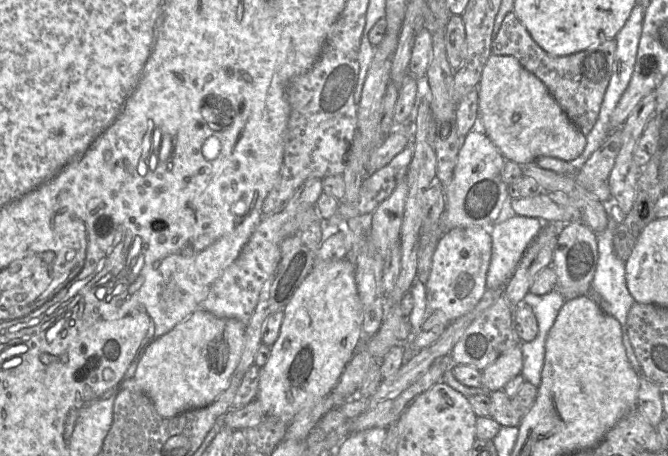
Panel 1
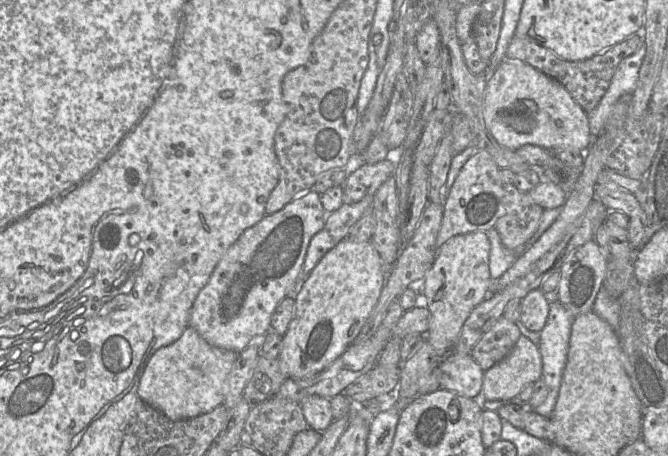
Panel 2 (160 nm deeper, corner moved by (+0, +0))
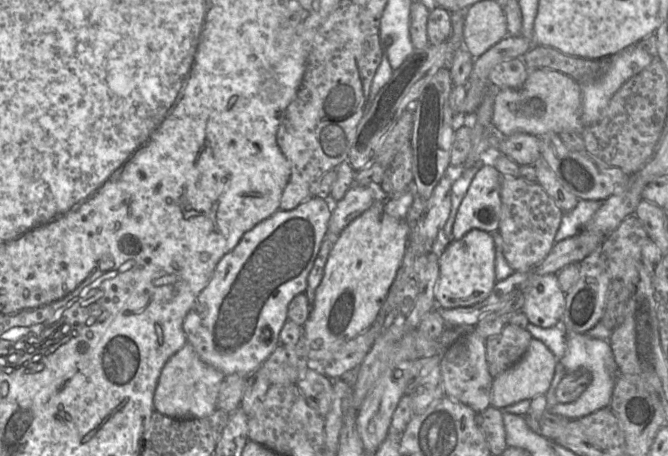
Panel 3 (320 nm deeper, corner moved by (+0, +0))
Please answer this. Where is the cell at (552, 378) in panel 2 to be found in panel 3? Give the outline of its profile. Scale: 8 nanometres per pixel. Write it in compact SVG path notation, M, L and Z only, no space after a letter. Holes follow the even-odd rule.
M566 331L566 351L564 356L558 360L558 364L562 365L567 373L579 369L588 370L592 375L592 381L577 400L571 403L558 403L547 411L568 419L577 419L609 408L619 371L608 340L597 339L588 334Z

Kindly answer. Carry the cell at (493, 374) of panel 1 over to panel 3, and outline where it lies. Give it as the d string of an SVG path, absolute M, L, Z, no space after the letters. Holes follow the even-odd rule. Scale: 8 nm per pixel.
M532 338L523 357L512 367L493 378L491 390L491 406L502 409L506 406L531 400L547 393L553 380L558 359L539 340Z

